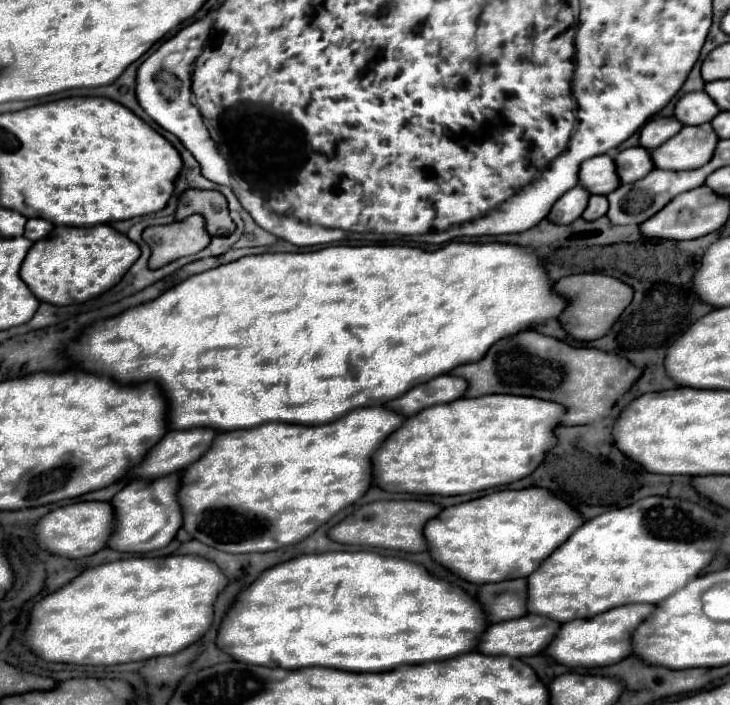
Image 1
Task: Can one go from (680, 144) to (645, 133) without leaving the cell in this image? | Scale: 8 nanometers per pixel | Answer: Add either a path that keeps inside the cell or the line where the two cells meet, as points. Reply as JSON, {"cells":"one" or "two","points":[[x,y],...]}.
{"cells":"two","points":[[651,151],[658,148],[658,146],[664,144],[664,142],[670,140],[670,138],[678,134],[678,132],[680,132],[680,130],[683,127]]}

